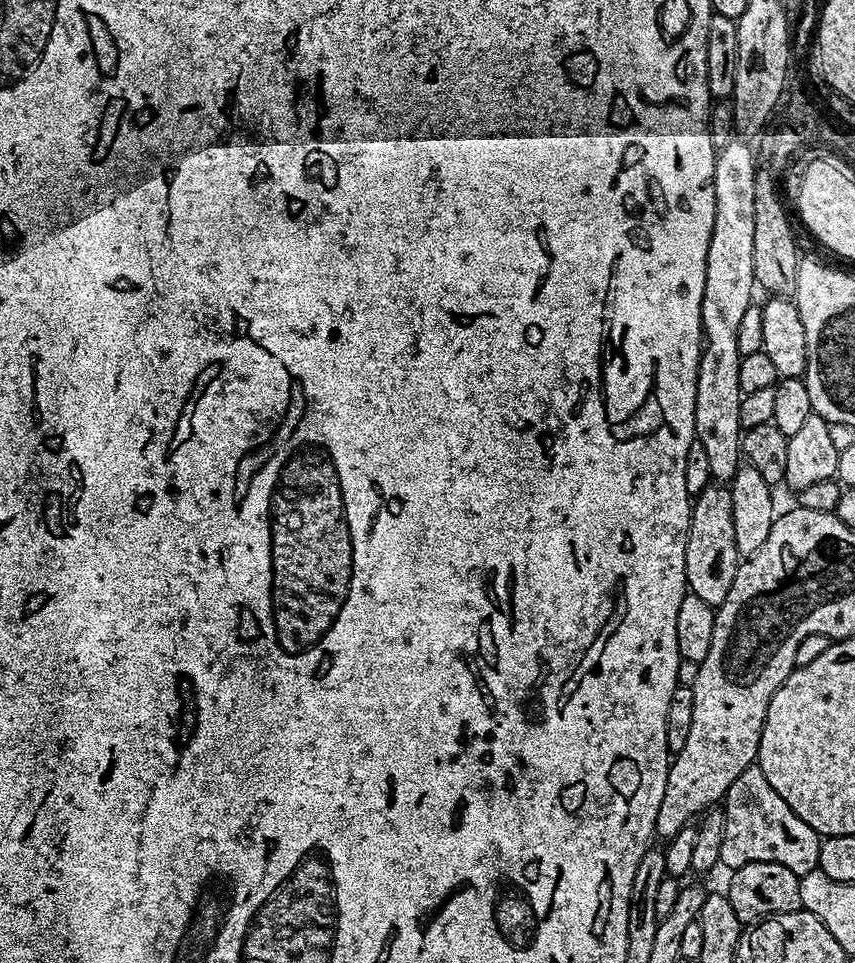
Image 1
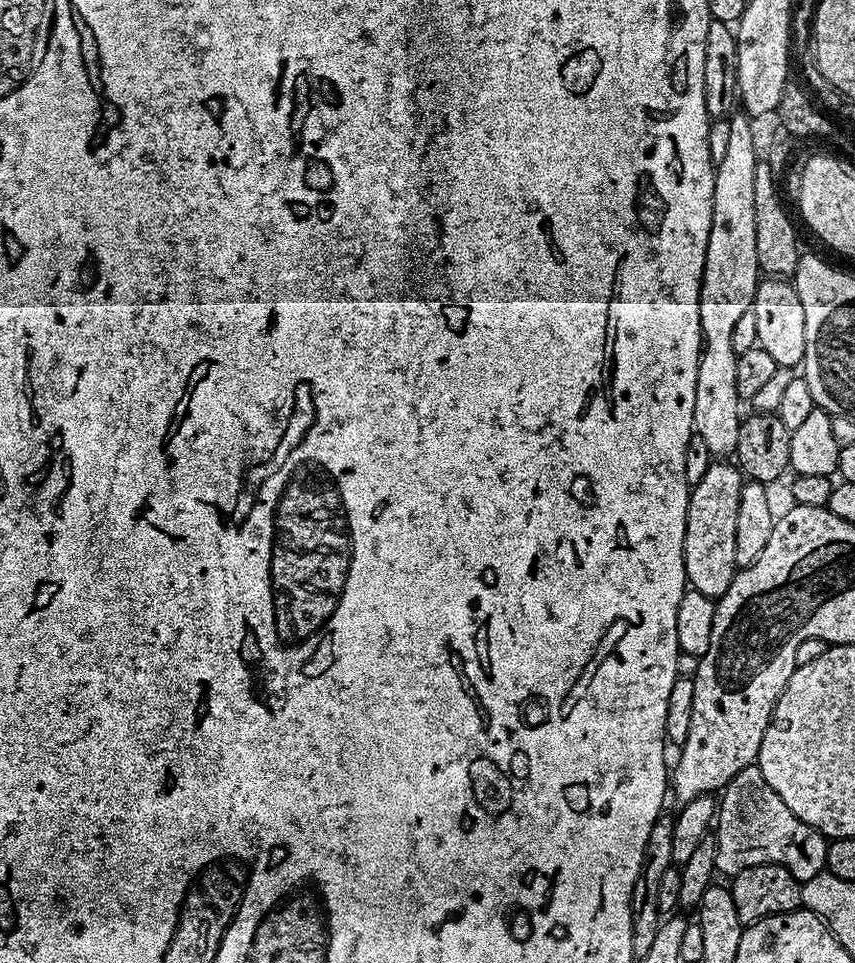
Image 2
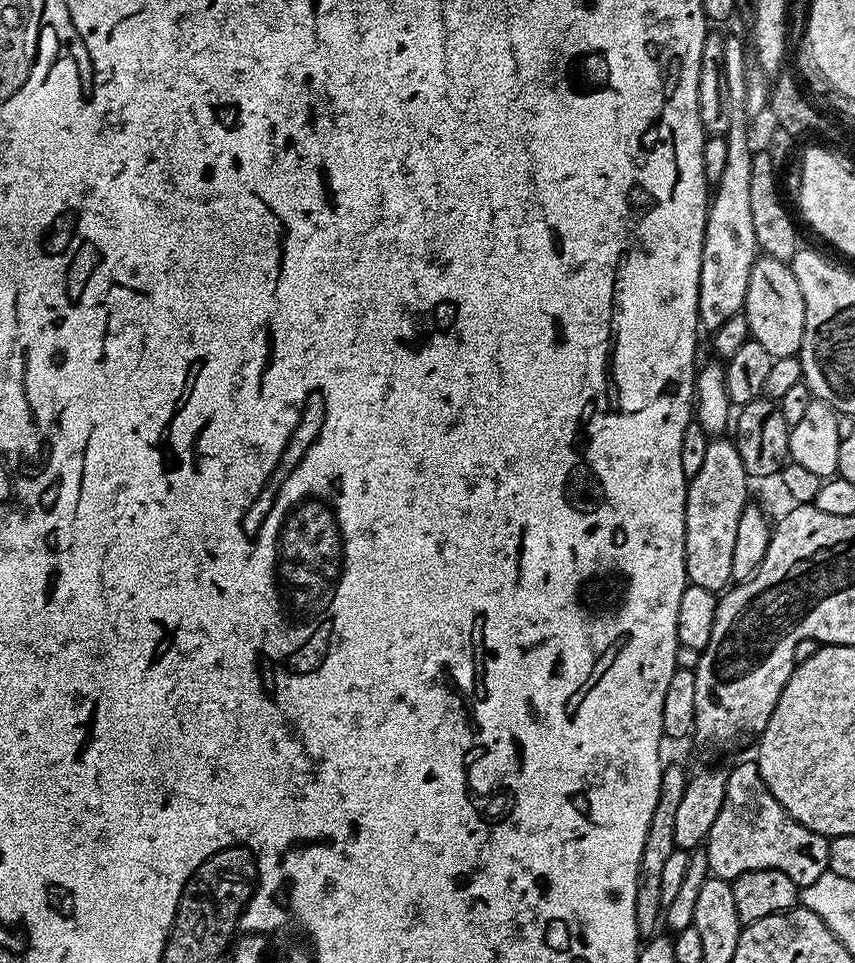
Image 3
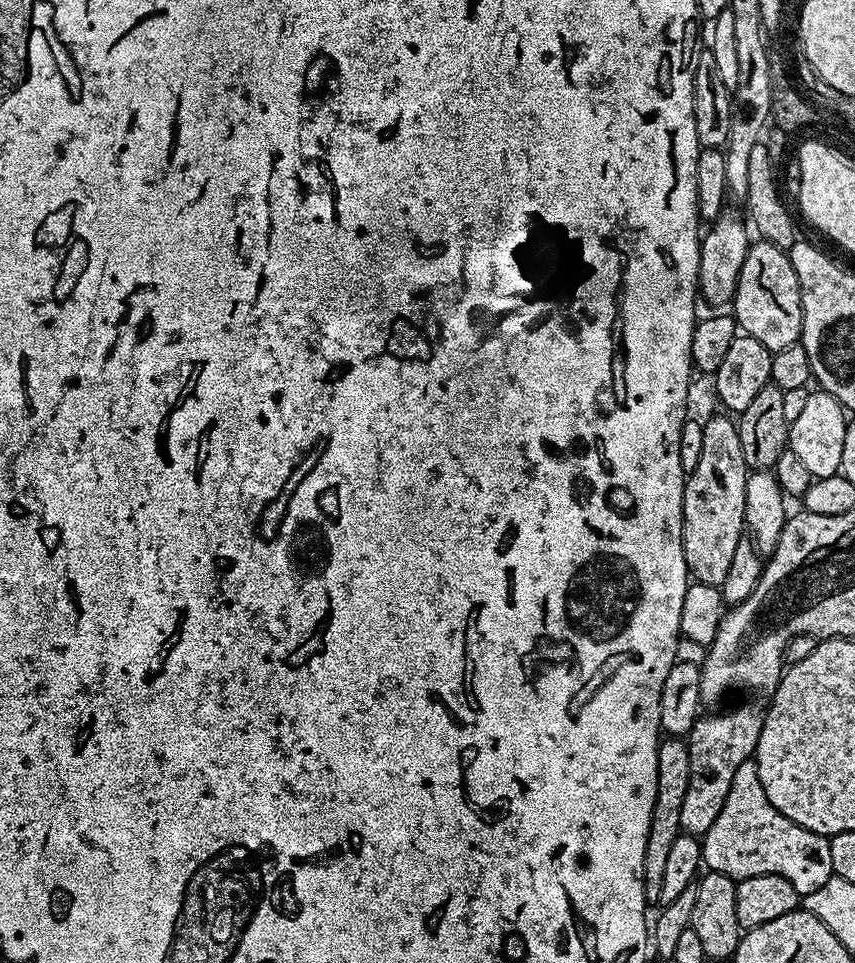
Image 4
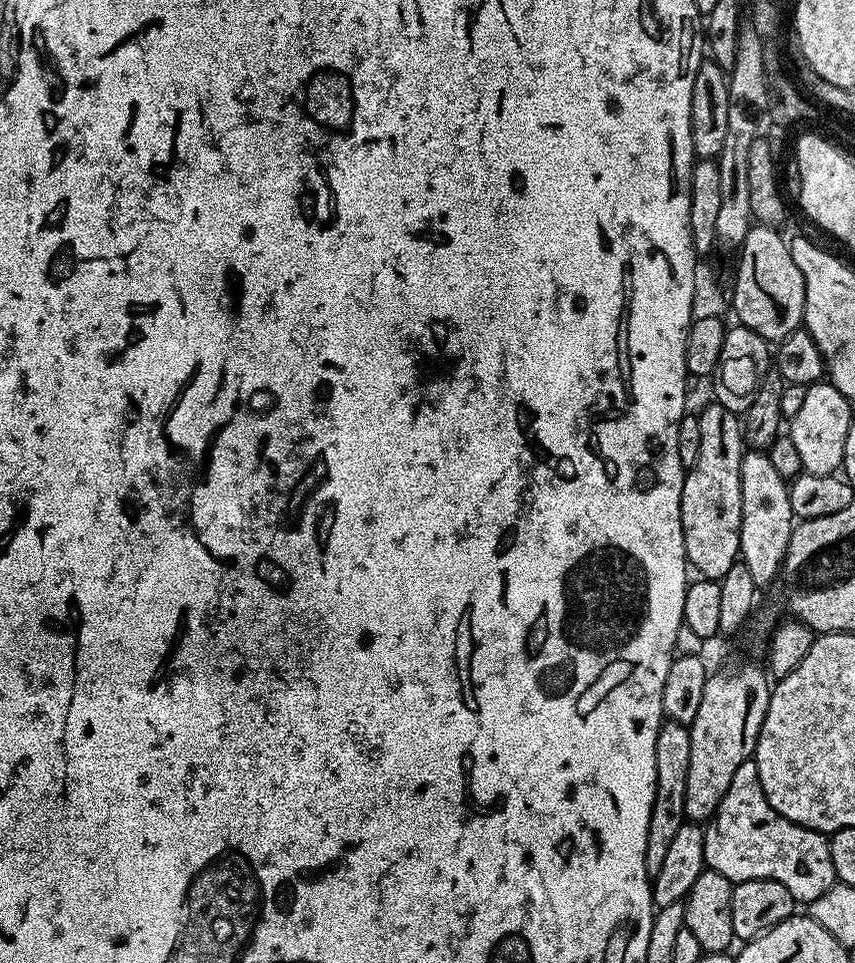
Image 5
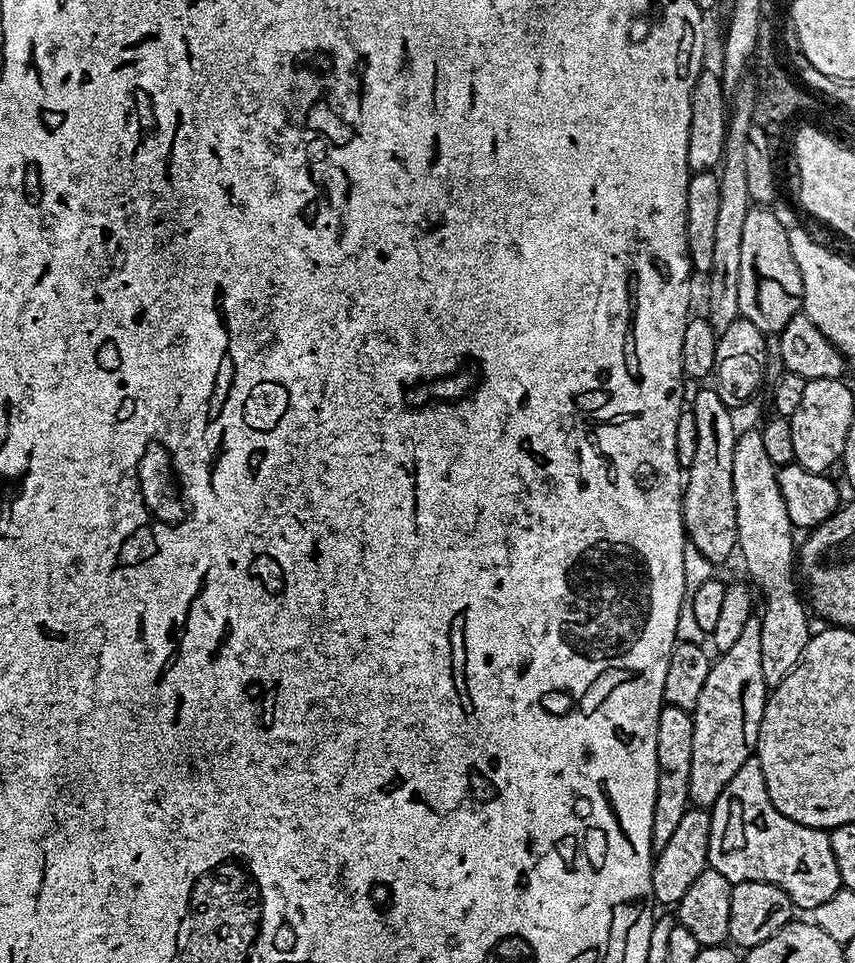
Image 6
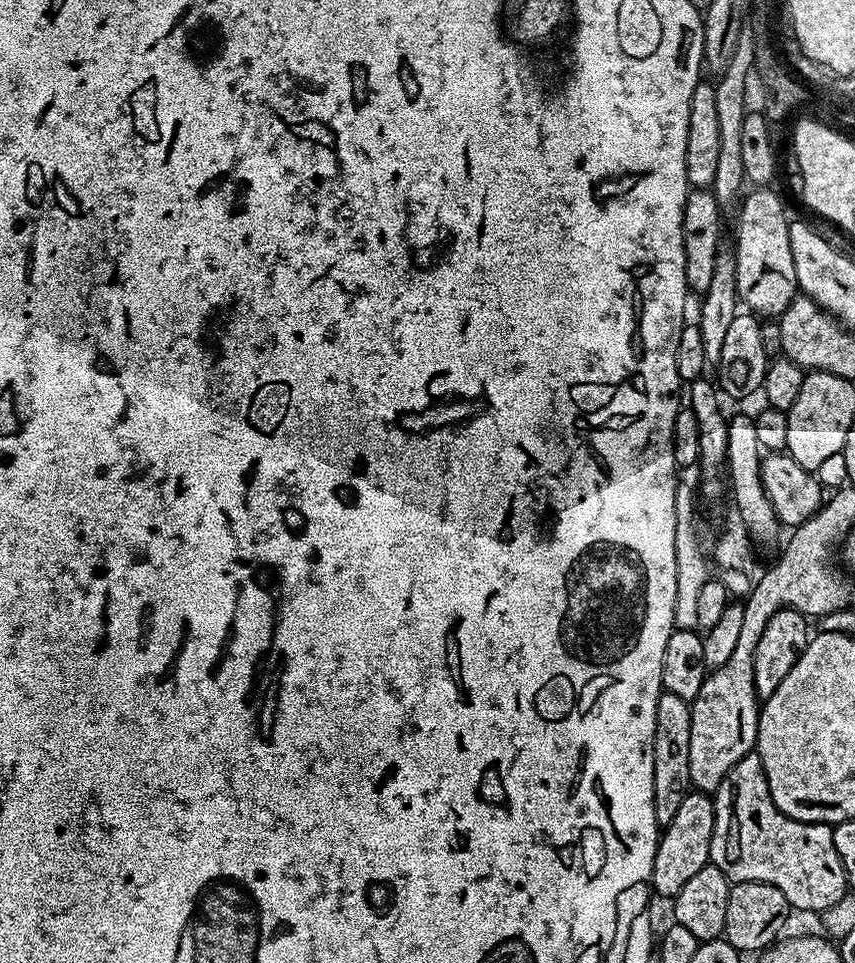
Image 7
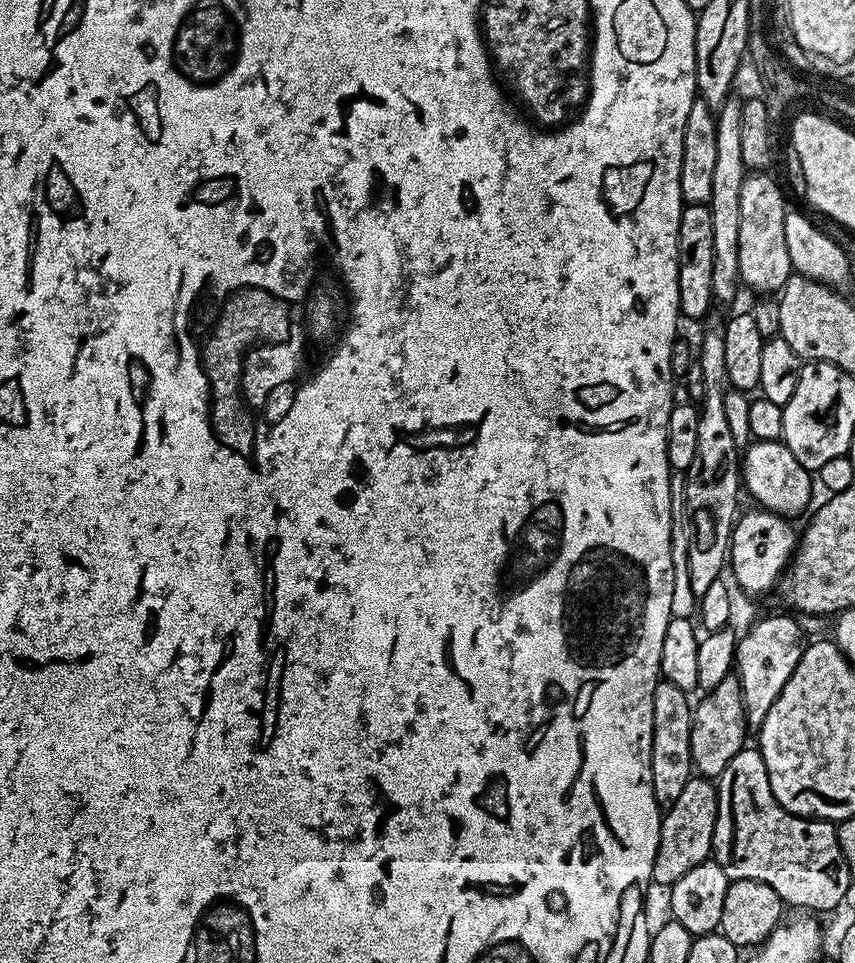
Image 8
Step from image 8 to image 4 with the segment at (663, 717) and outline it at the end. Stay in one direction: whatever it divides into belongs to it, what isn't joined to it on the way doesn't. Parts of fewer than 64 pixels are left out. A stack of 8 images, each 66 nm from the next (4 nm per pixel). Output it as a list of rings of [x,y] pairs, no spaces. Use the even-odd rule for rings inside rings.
[[[680,738],[661,739],[658,750],[658,782],[654,794],[654,810],[650,814],[650,830],[646,838],[646,854],[642,862],[645,901],[659,901],[666,857],[674,846],[674,838],[682,834],[680,817],[682,801],[686,799],[686,786],[690,786],[690,754],[687,743]]]

